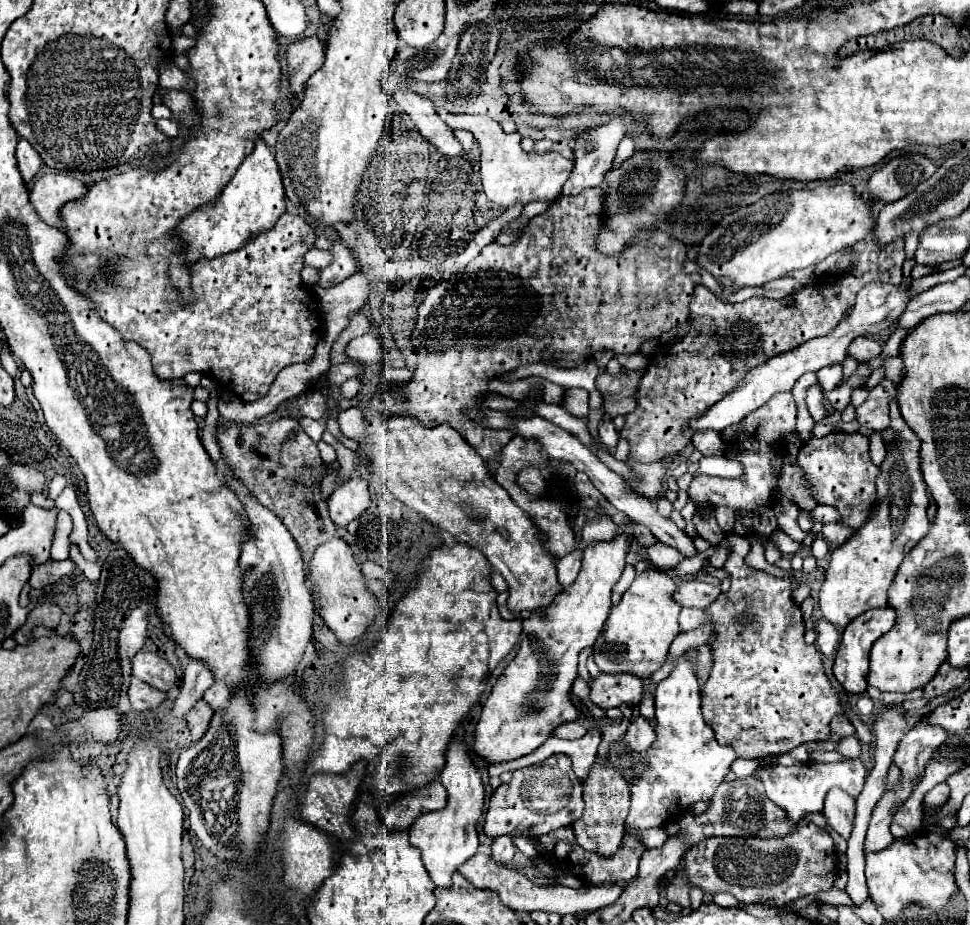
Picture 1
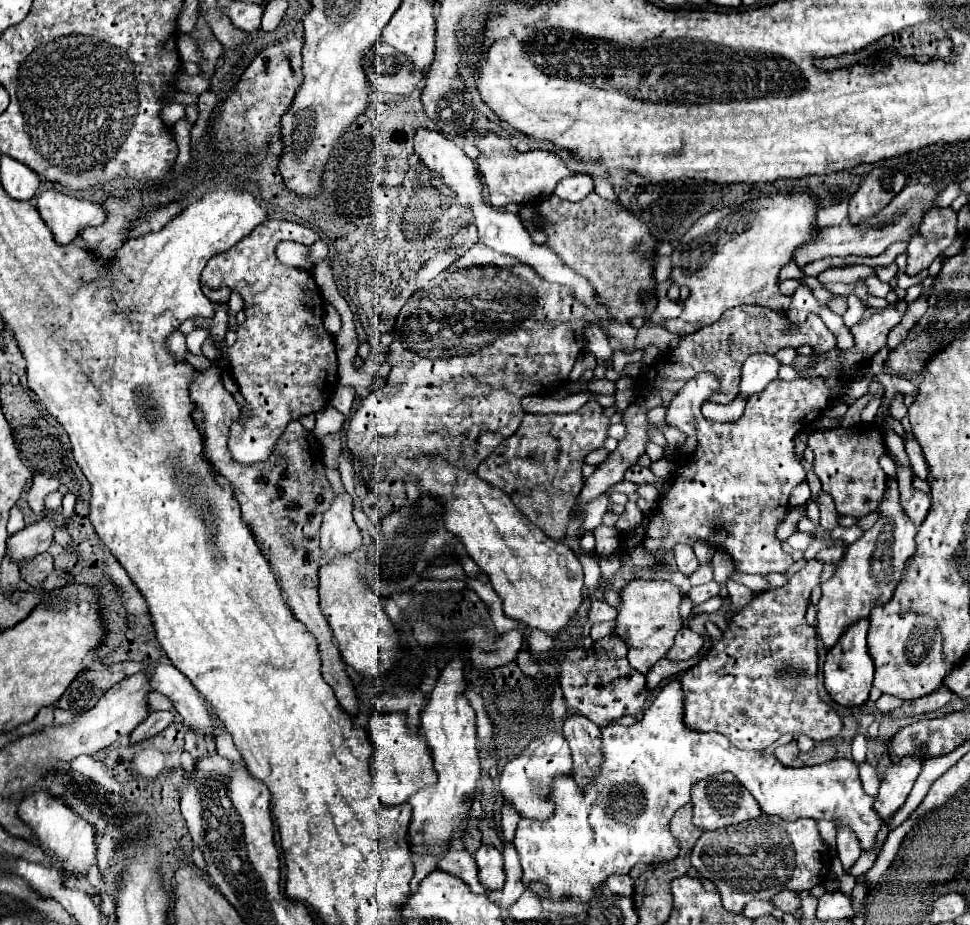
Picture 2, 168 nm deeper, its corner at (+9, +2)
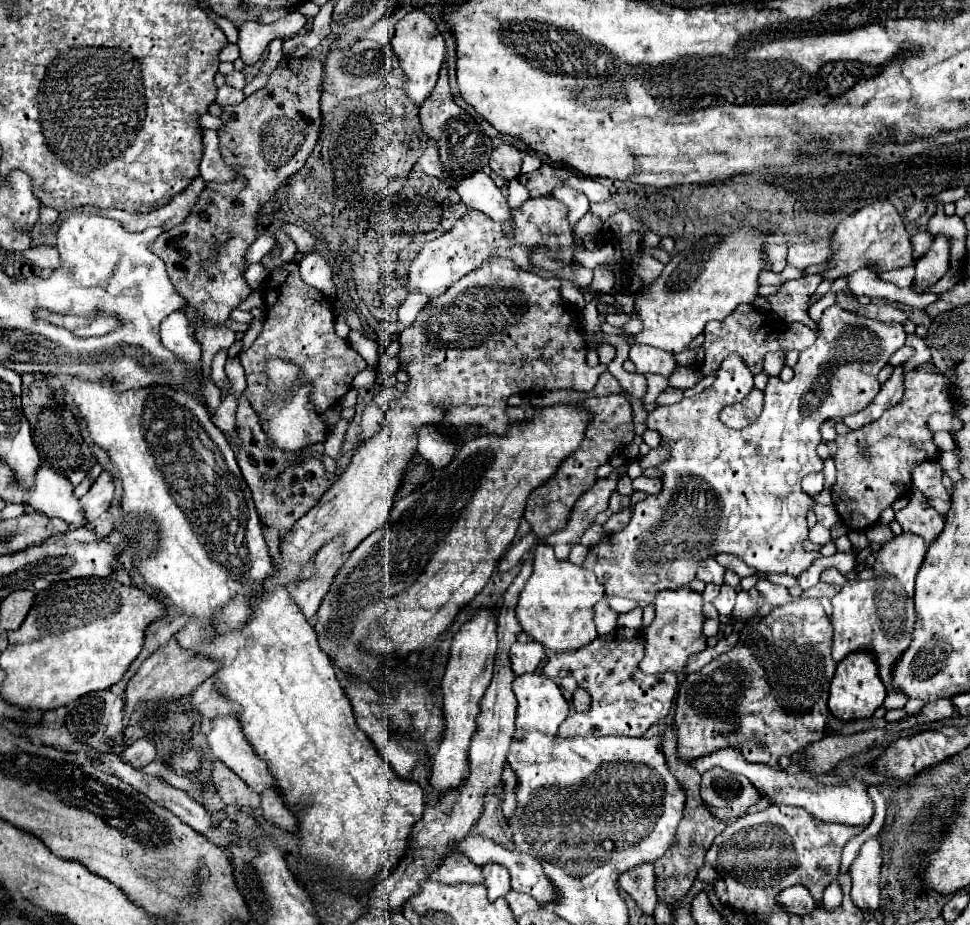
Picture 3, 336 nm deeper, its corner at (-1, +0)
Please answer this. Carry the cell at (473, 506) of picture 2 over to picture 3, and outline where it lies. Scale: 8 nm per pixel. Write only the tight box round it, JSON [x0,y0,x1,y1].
[516,542,604,652]

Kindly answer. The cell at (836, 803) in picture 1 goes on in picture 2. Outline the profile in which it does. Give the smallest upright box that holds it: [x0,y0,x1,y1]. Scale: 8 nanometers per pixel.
[838,826,862,874]

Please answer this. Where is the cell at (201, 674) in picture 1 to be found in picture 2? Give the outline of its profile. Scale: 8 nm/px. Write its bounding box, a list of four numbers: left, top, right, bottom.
[130,712,174,744]

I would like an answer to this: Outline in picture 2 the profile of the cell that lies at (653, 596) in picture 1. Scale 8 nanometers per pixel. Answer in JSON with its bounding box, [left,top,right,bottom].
[616,580,684,674]

